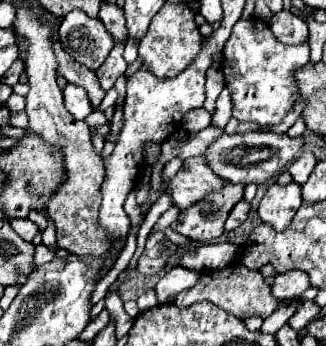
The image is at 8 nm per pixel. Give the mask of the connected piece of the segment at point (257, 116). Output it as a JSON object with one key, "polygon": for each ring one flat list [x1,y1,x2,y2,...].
{"polygon":[[248,19,238,21,232,27,232,35,222,51,222,73,226,79,226,87,232,93,232,113,240,121,254,121,260,125,274,125,284,119,284,115,290,111,290,107,298,101,298,85,294,79,296,69,304,67,310,61,310,45,284,45,272,37,272,31,266,21,262,19]]}

